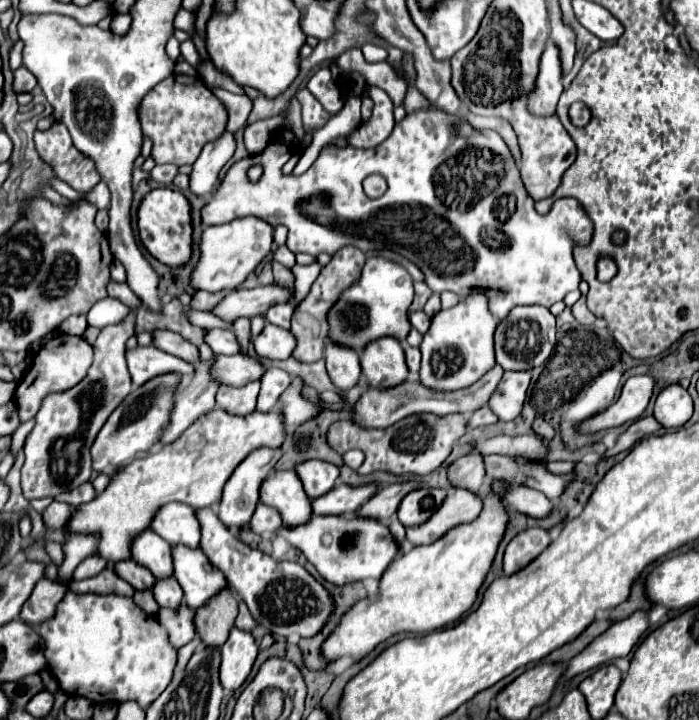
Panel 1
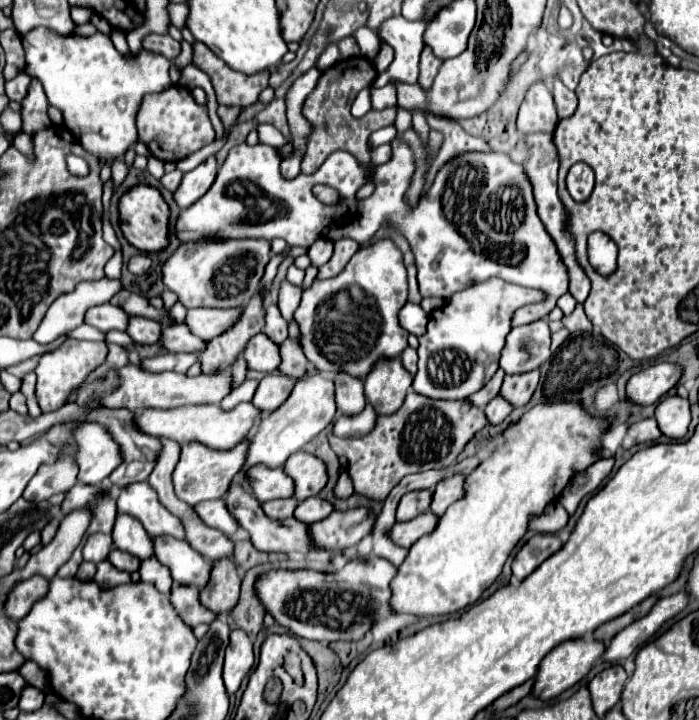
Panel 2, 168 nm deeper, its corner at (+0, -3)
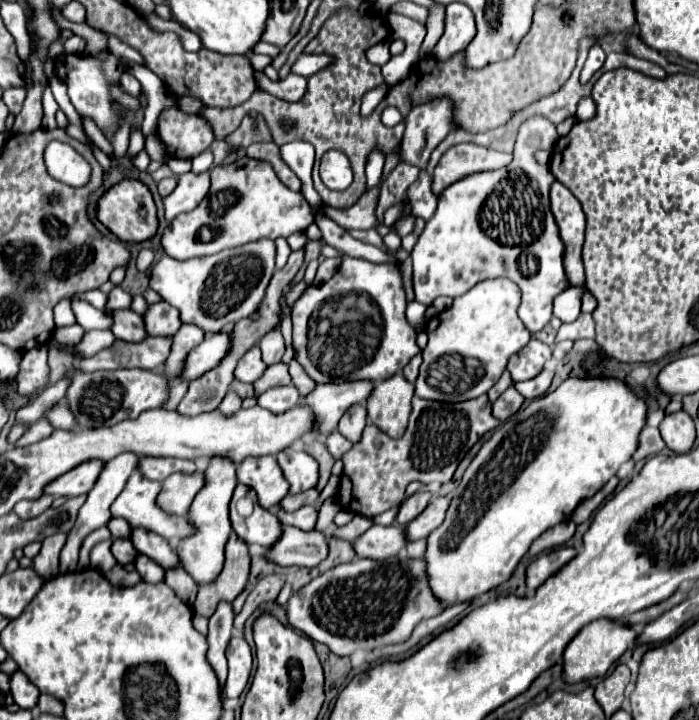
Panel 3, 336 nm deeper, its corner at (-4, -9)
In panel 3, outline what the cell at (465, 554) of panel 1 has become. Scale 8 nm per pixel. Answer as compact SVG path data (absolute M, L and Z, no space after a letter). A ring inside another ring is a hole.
M566 378L554 392L548 392L546 396L540 396L536 400L532 400L530 404L526 404L524 408L520 408L512 418L508 418L506 422L502 422L490 440L486 440L480 448L480 452L476 454L476 458L470 462L470 466L466 468L460 484L456 486L456 490L452 492L452 500L450 500L450 508L446 512L444 522L440 524L440 528L436 528L430 536L428 536L428 550L426 550L426 562L428 562L428 578L430 578L430 586L432 592L444 602L444 604L456 604L456 602L466 602L472 600L492 588L496 588L498 584L506 582L510 578L510 574L514 572L514 568L518 566L520 558L528 552L530 544L544 534L546 530L554 528L556 524L562 524L566 520L570 520L572 512L576 510L576 506L586 500L592 498L612 476L616 476L618 468L622 462L630 460L632 454L638 448L638 436L646 424L646 416L648 416L648 406L642 398L638 398L638 394L624 382L618 378Z

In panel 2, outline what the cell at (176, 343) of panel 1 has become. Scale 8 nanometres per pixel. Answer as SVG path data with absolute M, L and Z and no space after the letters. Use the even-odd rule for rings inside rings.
M130 316L130 324L128 324L126 332L138 344L158 344L160 342L160 334L162 334L162 326L156 324L154 320L148 320L148 318Z

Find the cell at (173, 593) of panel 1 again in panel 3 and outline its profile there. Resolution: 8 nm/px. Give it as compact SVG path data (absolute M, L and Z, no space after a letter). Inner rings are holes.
M138 554L138 556L136 556L134 566L136 566L138 574L140 574L146 582L156 584L156 582L160 582L162 576L164 576L164 568L162 568L160 564L152 562L152 558L148 558L148 556L144 556L144 554Z

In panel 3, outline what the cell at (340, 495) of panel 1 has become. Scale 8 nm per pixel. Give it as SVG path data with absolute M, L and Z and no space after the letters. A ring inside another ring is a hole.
M276 504L276 516L282 524L296 526L300 530L314 530L314 524L316 524L316 508L314 506L304 506L296 512L286 512L280 504Z

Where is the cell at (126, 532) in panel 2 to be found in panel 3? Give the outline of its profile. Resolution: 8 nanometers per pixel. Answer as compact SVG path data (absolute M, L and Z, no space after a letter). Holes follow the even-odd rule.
M110 518L112 522L108 522L108 530L112 534L112 538L130 538L130 526L128 522L124 522L124 518Z

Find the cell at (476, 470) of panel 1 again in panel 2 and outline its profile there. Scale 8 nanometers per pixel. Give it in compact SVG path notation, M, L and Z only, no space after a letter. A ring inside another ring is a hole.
M454 474L444 478L442 482L438 482L436 490L434 490L434 498L432 498L432 512L438 512L438 516L442 516L446 512L448 506L452 506L454 502L464 498L464 480L466 476L462 474Z

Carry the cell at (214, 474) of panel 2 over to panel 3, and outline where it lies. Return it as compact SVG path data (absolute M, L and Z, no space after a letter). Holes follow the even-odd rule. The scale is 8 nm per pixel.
M198 470L196 474L184 476L184 474L172 474L162 482L160 490L160 508L166 514L186 516L188 506L192 504L192 498L198 494L200 486L204 484L204 476Z

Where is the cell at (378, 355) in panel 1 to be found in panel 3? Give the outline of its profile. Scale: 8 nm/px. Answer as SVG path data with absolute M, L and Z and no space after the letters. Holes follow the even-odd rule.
M402 374L378 382L366 402L368 422L378 426L390 438L400 438L408 426L412 396L414 384L410 384Z

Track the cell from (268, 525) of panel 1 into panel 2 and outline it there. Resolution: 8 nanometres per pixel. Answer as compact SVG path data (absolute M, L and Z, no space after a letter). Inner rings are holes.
M288 498L288 500L272 500L272 502L264 502L262 510L268 518L272 520L286 520L294 514L296 510L296 500Z

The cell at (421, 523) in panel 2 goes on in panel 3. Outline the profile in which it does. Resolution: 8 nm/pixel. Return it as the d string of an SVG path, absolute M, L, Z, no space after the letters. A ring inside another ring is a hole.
M372 526L362 536L358 536L352 544L358 558L370 558L370 560L384 560L390 556L396 556L404 540L402 526Z

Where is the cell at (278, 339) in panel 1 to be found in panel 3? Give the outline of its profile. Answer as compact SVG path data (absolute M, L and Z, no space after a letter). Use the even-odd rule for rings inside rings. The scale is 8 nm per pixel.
M254 346L250 348L238 362L236 370L234 370L234 378L240 380L240 382L254 382L256 378L260 378L260 374L264 372L264 362L262 362L262 356L260 356L260 348Z

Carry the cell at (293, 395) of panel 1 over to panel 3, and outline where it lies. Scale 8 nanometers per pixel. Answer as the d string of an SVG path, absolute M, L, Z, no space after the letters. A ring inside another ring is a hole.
M356 380L356 382L344 382L344 384L318 384L318 386L306 396L306 404L312 408L312 412L316 414L316 418L320 418L320 430L316 430L314 436L318 436L318 434L324 434L324 436L326 436L328 432L332 432L332 430L338 426L342 414L344 414L350 406L366 402L372 390L374 390L374 382L370 382L370 380Z

